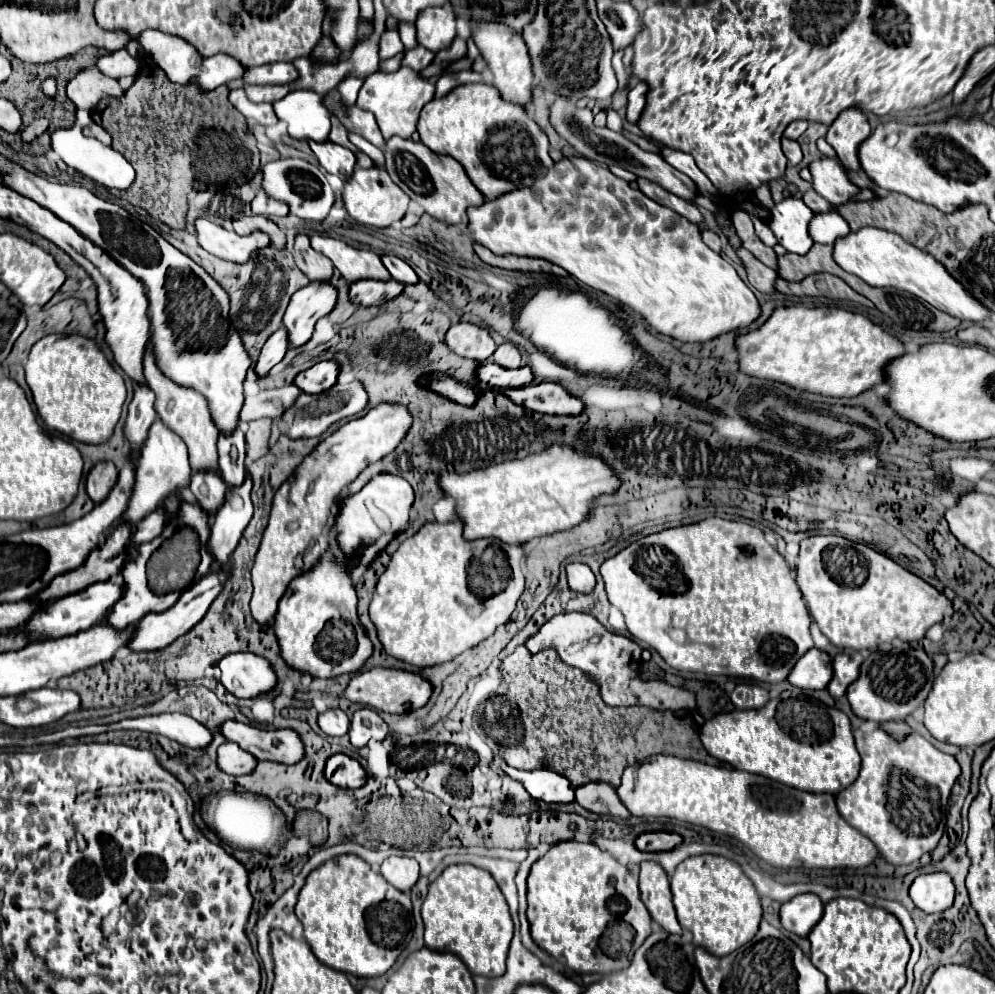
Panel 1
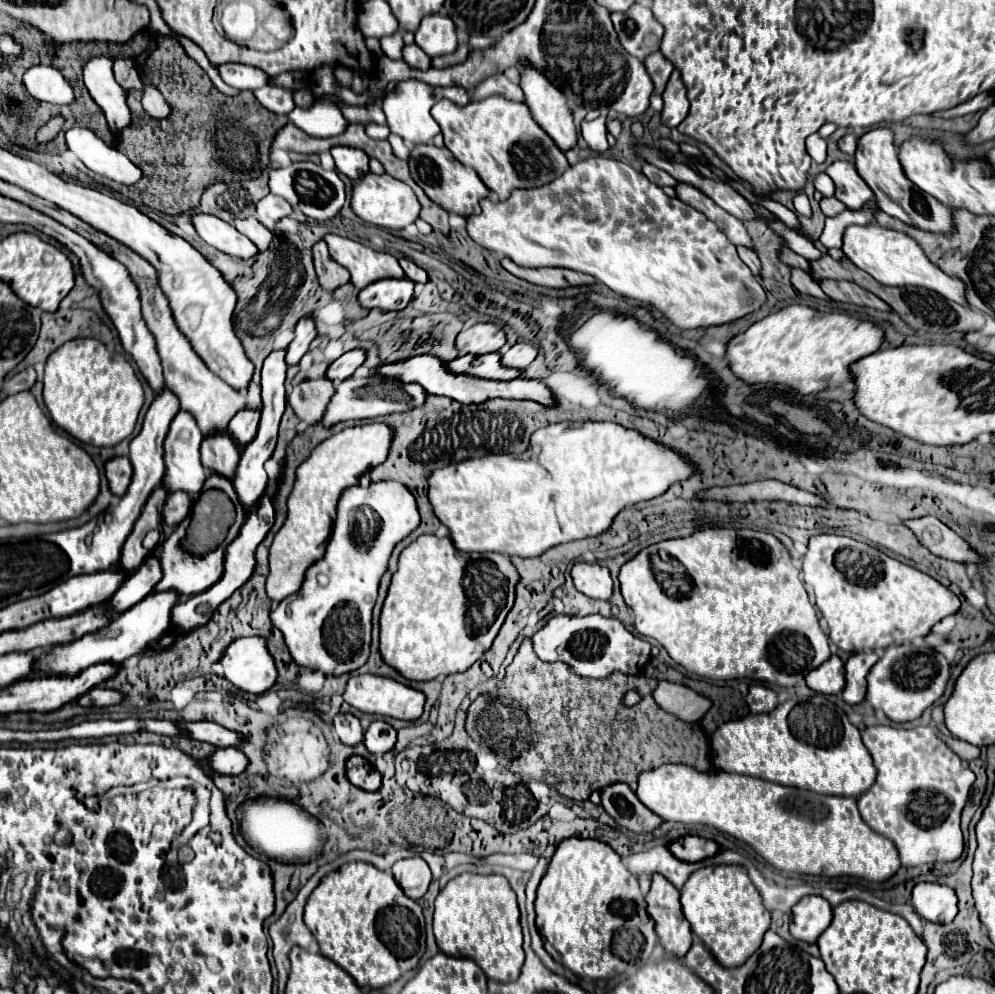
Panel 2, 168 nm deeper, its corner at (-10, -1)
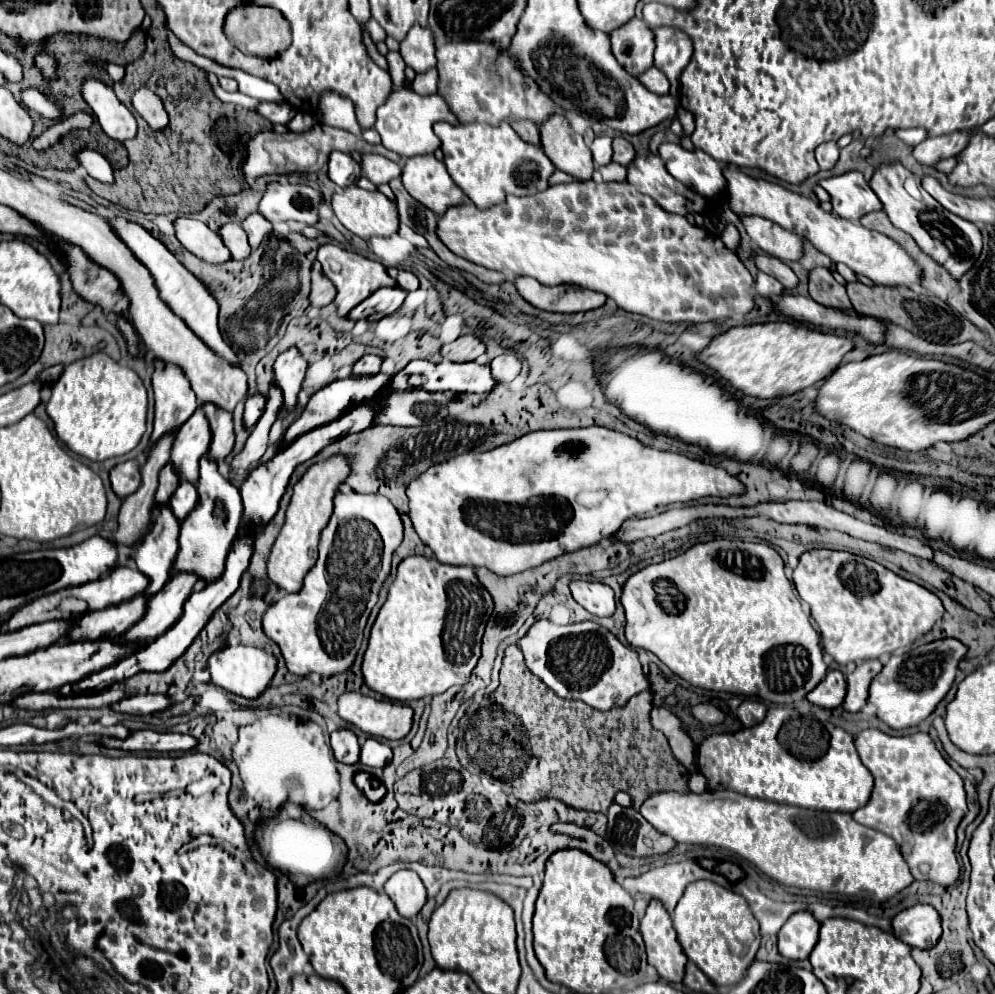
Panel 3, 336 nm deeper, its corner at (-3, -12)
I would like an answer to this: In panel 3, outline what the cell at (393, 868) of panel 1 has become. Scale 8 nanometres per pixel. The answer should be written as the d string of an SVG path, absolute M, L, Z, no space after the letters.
M411 870L395 872L385 884L385 894L393 900L397 912L409 920L413 920L427 902L425 886Z

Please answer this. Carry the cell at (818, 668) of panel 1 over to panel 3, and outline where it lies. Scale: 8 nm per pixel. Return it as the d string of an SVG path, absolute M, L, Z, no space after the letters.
M829 670L819 686L807 694L807 700L821 708L837 708L847 692L845 676L839 670Z

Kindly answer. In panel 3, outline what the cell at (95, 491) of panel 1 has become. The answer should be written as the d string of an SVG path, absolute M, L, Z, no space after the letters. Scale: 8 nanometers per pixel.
M127 460L111 470L111 486L117 492L117 496L125 498L133 494L139 488L139 484L141 484L141 464L137 460Z

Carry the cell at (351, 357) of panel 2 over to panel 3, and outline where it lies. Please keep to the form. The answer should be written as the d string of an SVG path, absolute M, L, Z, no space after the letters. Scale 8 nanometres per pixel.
M363 356L359 364L355 364L353 374L377 374L381 370L383 358L381 356Z

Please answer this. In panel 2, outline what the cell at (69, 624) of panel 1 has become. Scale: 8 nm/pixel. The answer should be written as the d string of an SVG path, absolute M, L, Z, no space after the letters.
M154 555L150 557L150 561L146 561L146 565L142 565L142 569L138 569L138 573L132 573L132 577L128 577L114 591L114 595L106 601L106 605L112 609L114 615L124 613L126 609L142 601L142 597L150 595L150 591L160 581L160 577L162 577L162 571L158 565L158 557Z

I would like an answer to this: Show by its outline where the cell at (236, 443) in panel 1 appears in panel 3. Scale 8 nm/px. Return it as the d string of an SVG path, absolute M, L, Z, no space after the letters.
M255 394L255 396L247 398L247 402L245 402L245 416L243 416L243 422L245 422L247 428L257 424L257 420L261 418L261 414L265 410L265 402L267 402L267 396L263 396L263 394Z

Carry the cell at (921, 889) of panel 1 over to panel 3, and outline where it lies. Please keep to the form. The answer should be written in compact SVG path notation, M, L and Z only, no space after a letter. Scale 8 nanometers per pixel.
M917 904L899 912L891 926L895 938L911 948L935 948L937 938L941 936L939 914L935 908L929 908L929 904Z

